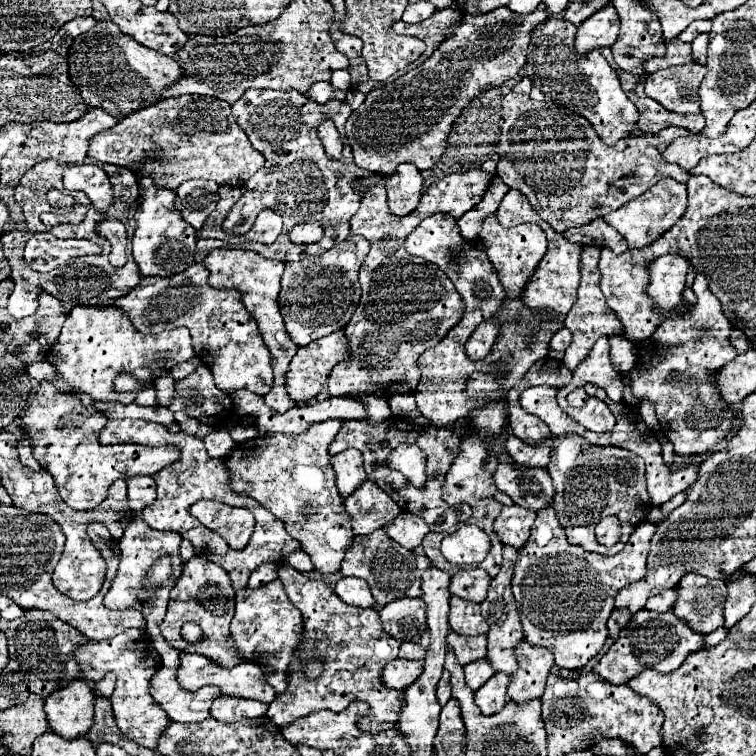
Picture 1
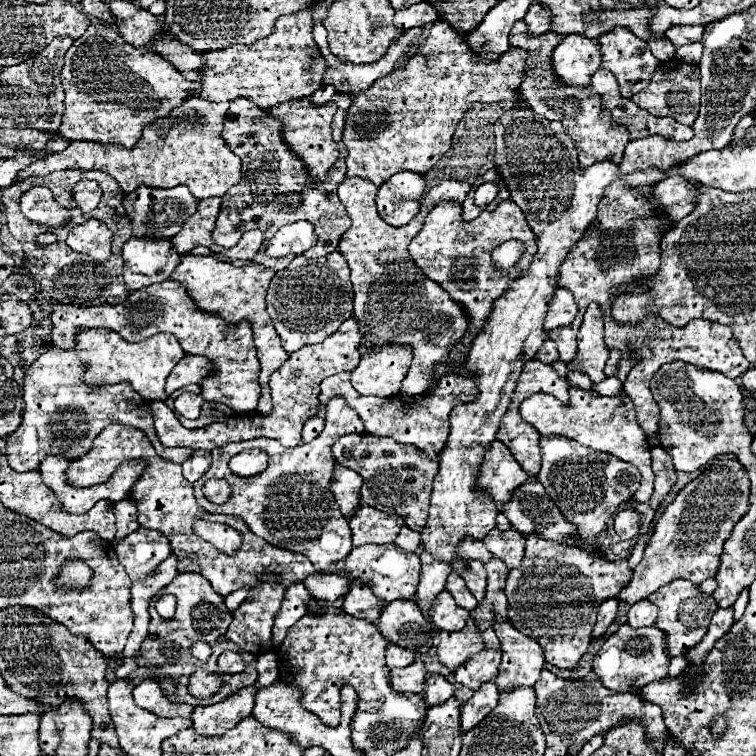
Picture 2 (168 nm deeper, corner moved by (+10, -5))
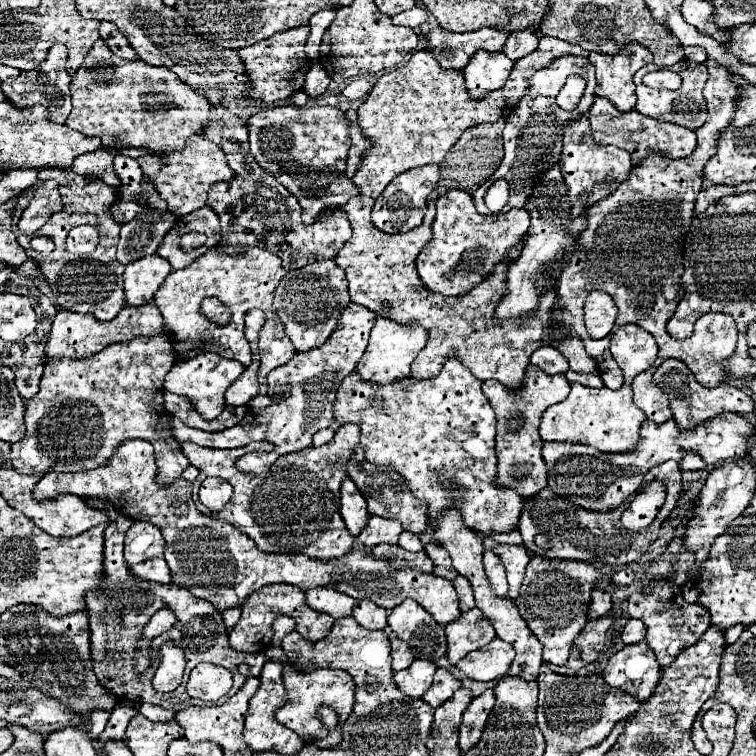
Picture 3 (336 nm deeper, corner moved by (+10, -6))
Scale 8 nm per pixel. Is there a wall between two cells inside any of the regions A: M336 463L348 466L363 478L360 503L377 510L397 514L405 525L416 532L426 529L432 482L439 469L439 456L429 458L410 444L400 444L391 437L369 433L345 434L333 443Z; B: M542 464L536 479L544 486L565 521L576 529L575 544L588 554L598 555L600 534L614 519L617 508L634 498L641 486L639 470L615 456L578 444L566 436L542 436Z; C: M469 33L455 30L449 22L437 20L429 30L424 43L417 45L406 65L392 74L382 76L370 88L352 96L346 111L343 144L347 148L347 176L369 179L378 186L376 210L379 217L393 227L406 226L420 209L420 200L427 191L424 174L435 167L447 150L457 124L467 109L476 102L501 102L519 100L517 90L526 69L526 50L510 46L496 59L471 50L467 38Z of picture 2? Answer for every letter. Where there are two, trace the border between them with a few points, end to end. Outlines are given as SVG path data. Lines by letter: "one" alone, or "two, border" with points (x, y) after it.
A: one
B: one
C: two, border (423, 175), (410, 170), (397, 171), (378, 187)

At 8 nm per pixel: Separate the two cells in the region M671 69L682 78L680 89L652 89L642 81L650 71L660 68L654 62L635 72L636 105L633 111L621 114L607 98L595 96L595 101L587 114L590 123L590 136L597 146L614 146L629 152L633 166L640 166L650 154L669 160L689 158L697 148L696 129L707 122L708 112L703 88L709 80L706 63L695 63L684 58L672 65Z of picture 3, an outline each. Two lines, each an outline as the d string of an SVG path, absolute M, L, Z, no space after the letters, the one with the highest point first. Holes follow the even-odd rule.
M684 58L672 66L671 69L675 73L679 73L682 78L680 89L652 89L643 83L642 79L647 73L660 69L654 62L648 63L645 67L635 72L634 82L637 100L634 110L641 113L641 115L645 115L646 118L656 119L658 122L674 123L677 126L686 127L690 131L696 131L707 122L708 118L707 103L703 96L703 88L707 84L707 80L709 80L706 63L695 63Z
M595 96L595 101L587 114L590 123L590 136L597 146L614 146L629 152L633 166L640 166L650 154L656 154L669 160L689 158L697 148L696 131L674 123L658 122L646 118L636 110L621 114L607 98Z

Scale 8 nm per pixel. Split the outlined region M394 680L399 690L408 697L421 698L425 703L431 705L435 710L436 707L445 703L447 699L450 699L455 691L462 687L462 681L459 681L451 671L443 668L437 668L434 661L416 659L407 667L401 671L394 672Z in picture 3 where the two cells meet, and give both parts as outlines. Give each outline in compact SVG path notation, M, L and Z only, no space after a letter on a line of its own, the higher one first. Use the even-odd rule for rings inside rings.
M416 659L407 669L394 672L394 680L404 695L420 698L433 684L436 669L434 661Z
M438 668L434 675L433 684L420 698L435 710L436 707L450 699L457 689L462 687L461 683L462 681L459 681L451 671Z

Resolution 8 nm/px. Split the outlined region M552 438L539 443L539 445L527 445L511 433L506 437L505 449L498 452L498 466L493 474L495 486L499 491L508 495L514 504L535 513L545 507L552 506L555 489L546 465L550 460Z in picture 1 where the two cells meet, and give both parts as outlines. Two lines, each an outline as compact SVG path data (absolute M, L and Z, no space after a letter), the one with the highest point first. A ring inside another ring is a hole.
M511 433L506 437L505 449L513 465L533 468L546 468L550 460L552 438L539 443L539 445L527 445Z
M501 449L493 477L498 490L520 507L538 513L538 510L553 505L555 489L547 468L517 467L507 450Z

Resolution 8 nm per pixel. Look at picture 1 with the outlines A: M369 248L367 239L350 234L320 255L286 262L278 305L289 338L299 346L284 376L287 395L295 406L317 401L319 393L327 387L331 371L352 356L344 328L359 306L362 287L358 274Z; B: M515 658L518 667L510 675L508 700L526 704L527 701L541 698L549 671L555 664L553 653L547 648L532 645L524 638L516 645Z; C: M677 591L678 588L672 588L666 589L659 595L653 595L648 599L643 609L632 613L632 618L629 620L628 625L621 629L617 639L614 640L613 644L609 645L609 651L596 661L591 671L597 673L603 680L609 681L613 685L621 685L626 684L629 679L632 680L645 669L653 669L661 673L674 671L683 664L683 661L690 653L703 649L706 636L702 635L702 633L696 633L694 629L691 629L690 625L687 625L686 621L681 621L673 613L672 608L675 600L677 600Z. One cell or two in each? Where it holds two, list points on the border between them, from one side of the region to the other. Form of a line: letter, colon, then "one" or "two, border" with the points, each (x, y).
A: two, border (343, 330), (334, 330), (299, 347)
B: one
C: two, border (643, 608), (654, 612), (671, 610)

